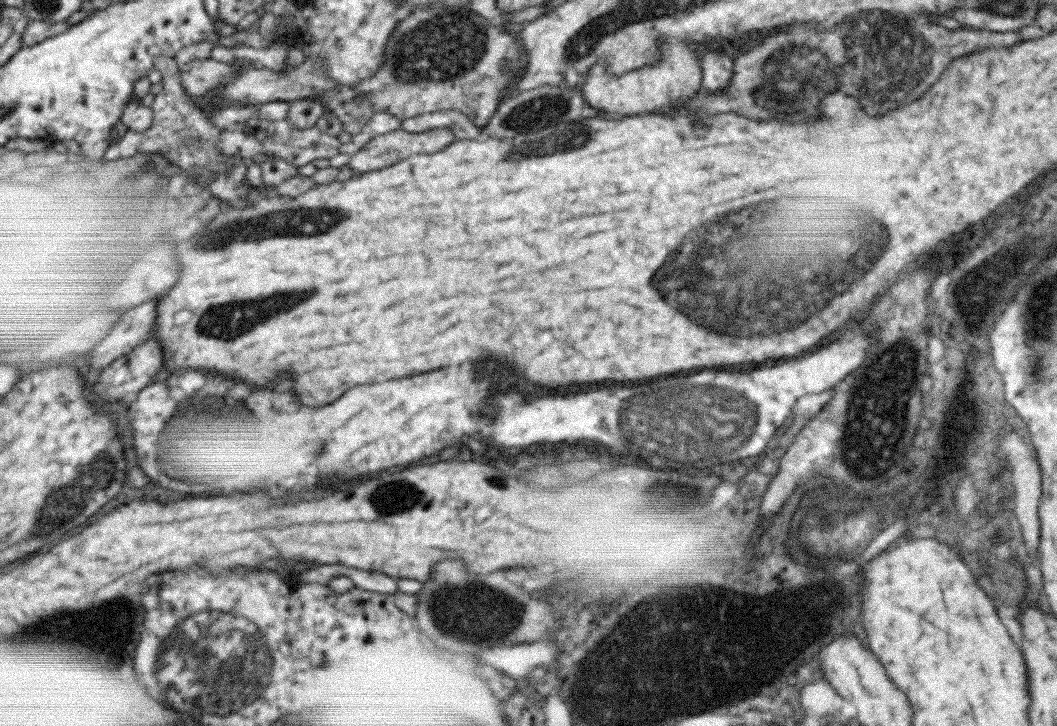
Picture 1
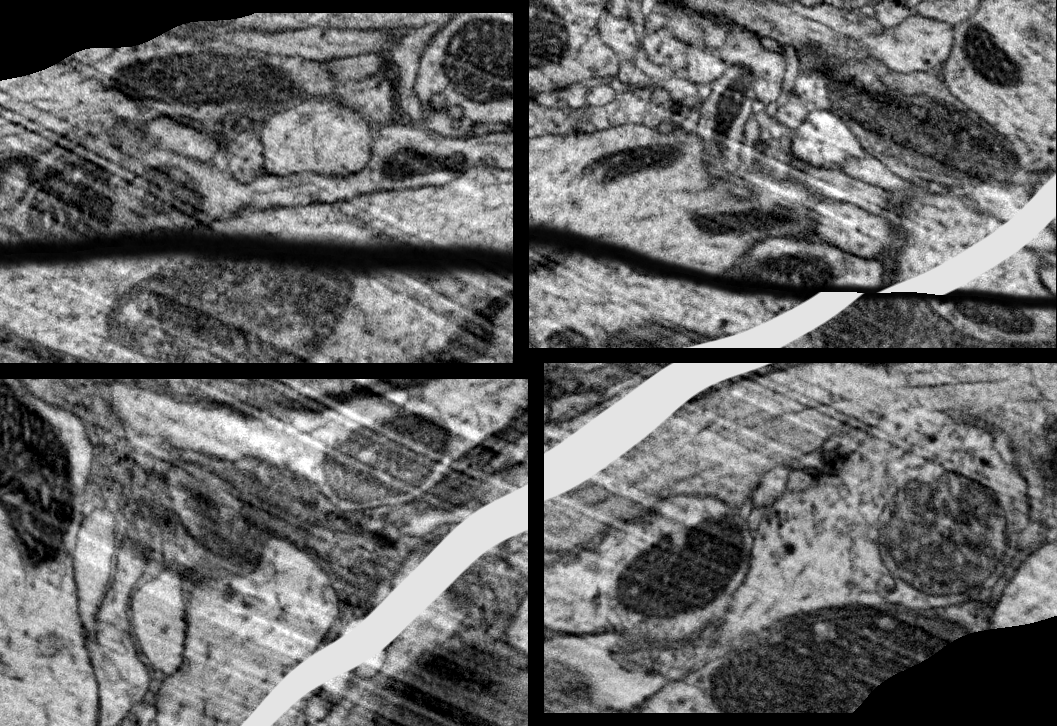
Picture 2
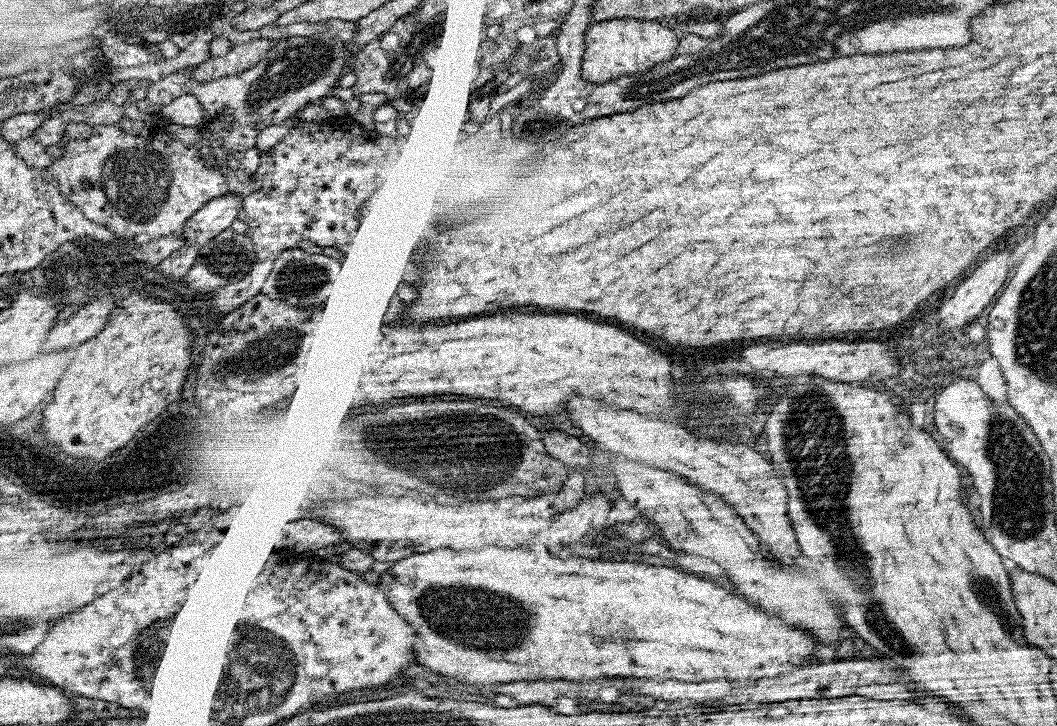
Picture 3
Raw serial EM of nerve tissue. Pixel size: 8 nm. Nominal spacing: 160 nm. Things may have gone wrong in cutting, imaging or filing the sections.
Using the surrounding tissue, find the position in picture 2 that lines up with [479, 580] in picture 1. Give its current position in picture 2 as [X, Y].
[669, 542]

